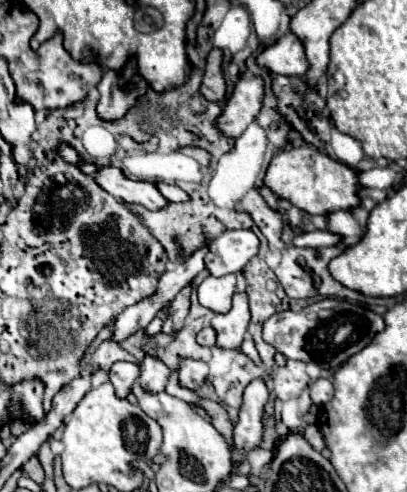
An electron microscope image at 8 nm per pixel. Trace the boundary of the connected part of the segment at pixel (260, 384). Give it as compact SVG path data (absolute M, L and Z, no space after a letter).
M254 378L242 394L242 406L234 424L234 444L238 452L232 452L234 464L244 460L244 450L260 446L262 440L262 414L268 402L268 388L262 378Z

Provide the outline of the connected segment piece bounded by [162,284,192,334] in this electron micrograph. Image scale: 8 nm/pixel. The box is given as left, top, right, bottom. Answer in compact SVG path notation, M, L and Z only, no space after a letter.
M186 284L178 294L176 294L176 298L170 302L170 306L168 306L168 318L164 320L164 328L162 328L162 332L166 332L166 334L170 334L170 332L174 332L174 330L180 330L182 326L184 326L184 320L186 320L186 316L188 316L188 312L190 312L190 284Z

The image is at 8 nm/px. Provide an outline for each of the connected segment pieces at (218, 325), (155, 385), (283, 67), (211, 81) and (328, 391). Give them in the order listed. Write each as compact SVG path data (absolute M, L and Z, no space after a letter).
M236 292L232 298L232 308L226 314L216 314L212 326L216 328L216 344L222 348L238 348L244 340L246 328L250 324L250 306L246 292Z
M150 354L144 356L144 360L140 364L140 378L138 378L138 384L144 390L162 392L166 388L168 376L170 376L170 368L164 362L160 362L158 358L154 358Z
M292 32L278 38L272 46L266 46L256 56L256 64L284 76L302 76L308 70L304 48Z
M212 48L206 58L206 70L202 76L200 94L212 102L222 100L226 94L226 84L224 84L224 76L222 76L222 50L218 50L218 48Z
M318 378L310 384L310 396L312 396L312 402L316 406L324 406L326 402L330 402L330 398L334 396L334 386L328 378Z

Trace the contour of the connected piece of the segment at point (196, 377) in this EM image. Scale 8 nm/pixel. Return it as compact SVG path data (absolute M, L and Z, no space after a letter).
M184 358L180 362L180 386L190 388L190 390L198 390L206 376L208 376L208 364L202 360L194 360L194 358Z

